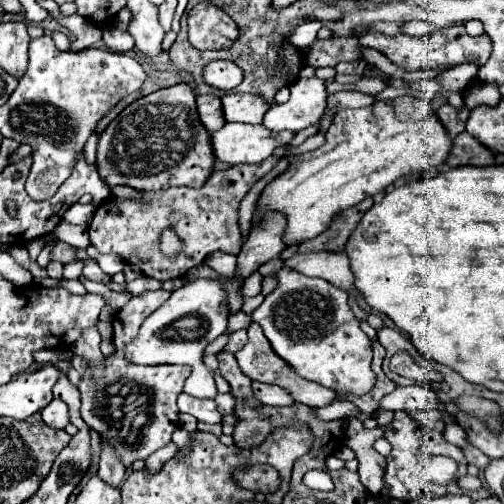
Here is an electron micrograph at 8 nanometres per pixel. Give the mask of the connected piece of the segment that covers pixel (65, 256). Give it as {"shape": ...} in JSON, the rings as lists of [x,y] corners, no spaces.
{"shape":[[[57,241],[57,245],[51,249],[51,261],[59,261],[59,263],[67,265],[67,263],[75,261],[75,253],[77,253],[75,247],[71,247],[65,241]]]}

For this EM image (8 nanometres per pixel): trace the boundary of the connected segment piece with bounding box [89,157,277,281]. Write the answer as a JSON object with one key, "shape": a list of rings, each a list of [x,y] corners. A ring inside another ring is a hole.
{"shape":[[[267,157],[253,165],[233,165],[227,171],[215,171],[201,189],[169,187],[153,193],[141,193],[141,199],[123,199],[109,195],[97,209],[89,235],[101,253],[115,253],[125,263],[133,263],[143,275],[157,281],[183,277],[191,267],[201,265],[211,253],[223,251],[237,255],[241,249],[241,233],[237,211],[241,199],[251,185],[275,167],[277,159]],[[165,229],[173,229],[183,241],[183,249],[175,257],[167,257],[159,249],[159,239]]]}

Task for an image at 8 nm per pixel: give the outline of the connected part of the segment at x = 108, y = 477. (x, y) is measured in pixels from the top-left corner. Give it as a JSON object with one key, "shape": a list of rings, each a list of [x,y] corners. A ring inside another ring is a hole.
{"shape":[[[101,441],[101,445],[103,445],[103,453],[101,453],[101,461],[99,461],[99,471],[97,471],[97,475],[99,475],[99,479],[105,481],[107,485],[119,487],[119,485],[123,483],[123,479],[125,479],[125,467],[117,461],[113,449],[107,447],[105,441]]]}

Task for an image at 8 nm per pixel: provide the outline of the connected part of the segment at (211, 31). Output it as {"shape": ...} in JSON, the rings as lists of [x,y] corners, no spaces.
{"shape":[[[197,5],[189,11],[189,43],[195,49],[227,49],[237,39],[233,19],[213,5]]]}

